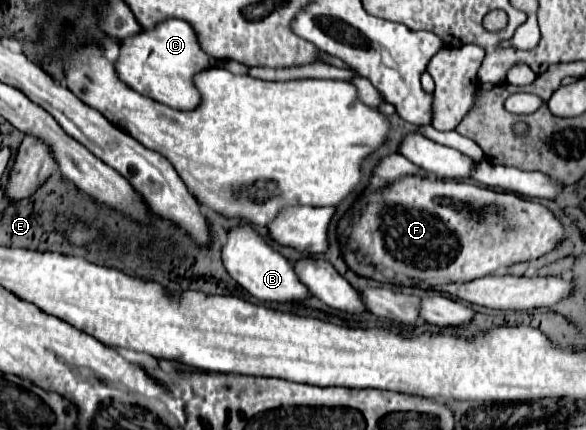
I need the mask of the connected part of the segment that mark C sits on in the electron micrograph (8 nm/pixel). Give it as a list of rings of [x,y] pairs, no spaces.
[[[167,19],[153,29],[145,29],[133,39],[121,43],[121,55],[117,59],[117,75],[141,95],[169,105],[181,111],[193,111],[201,105],[201,93],[197,91],[193,77],[215,65],[215,59],[207,55],[199,43],[199,37],[187,21]]]

